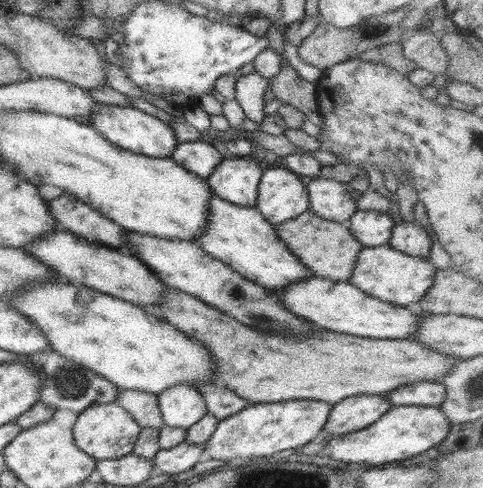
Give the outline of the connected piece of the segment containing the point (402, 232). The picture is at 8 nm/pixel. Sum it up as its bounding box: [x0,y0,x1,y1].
[389,220,433,258]

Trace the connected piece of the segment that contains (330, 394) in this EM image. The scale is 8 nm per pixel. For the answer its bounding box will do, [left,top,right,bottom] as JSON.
[148,287,465,405]

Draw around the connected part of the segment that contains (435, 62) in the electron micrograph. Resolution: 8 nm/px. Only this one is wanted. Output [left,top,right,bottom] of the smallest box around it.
[403,31,450,75]

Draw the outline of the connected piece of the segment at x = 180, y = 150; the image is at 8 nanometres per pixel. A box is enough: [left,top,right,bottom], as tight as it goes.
[171,140,222,179]

